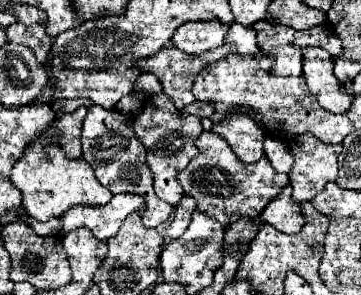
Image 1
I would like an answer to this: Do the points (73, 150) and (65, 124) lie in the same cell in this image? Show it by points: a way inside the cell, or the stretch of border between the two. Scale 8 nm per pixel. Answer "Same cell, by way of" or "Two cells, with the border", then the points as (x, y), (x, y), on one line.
Same cell, by way of (68, 137)

